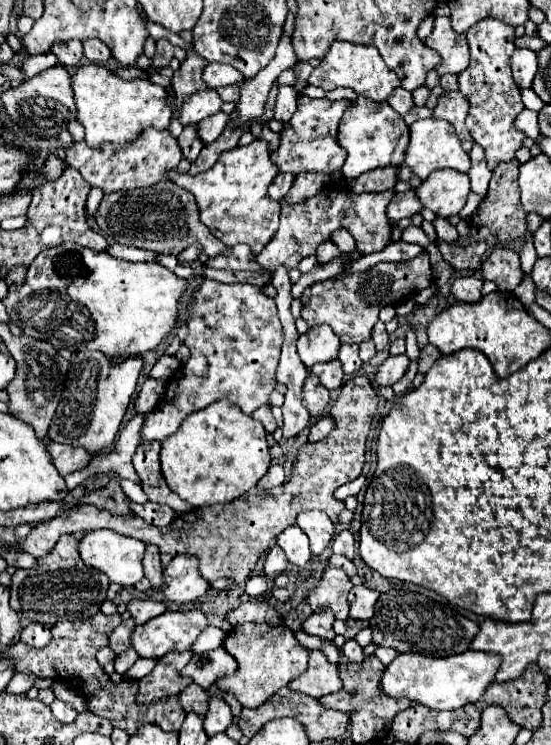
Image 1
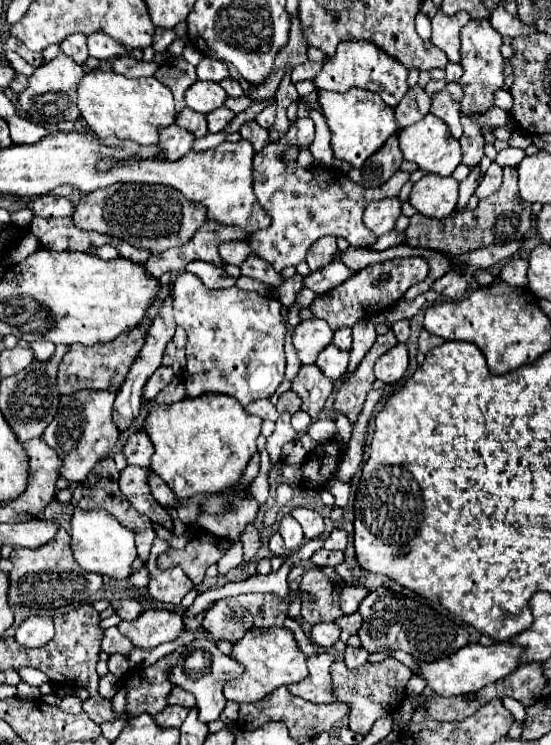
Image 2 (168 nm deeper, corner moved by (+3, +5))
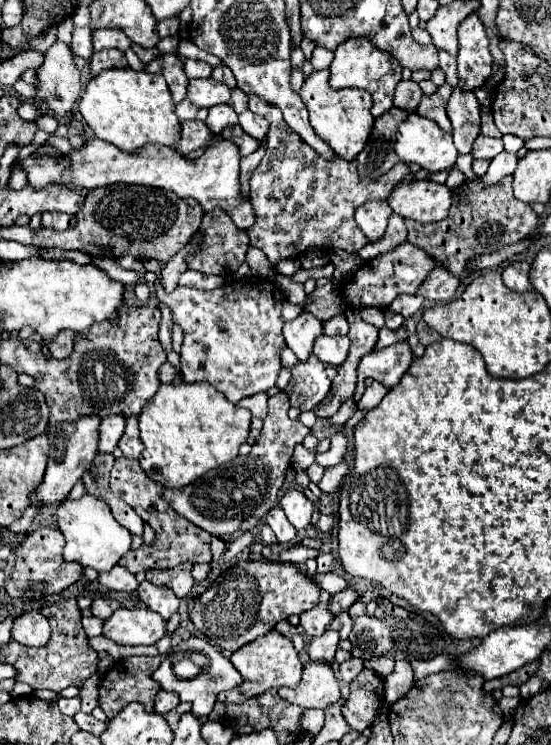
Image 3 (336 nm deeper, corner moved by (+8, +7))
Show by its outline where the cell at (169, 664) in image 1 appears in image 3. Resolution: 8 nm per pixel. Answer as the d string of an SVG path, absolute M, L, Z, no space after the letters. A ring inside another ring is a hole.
M139 656L139 658L127 658L117 662L103 678L101 682L101 690L99 690L99 706L105 710L107 718L113 720L121 708L125 708L129 702L141 702L145 706L145 712L155 712L153 702L157 692L161 690L161 686L151 678L151 674L155 672L155 668L159 666L161 658L149 658L149 656Z

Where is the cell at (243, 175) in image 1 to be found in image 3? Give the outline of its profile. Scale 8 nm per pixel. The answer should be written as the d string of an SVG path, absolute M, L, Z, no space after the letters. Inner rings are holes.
M93 138L85 142L81 148L73 148L67 154L59 154L59 156L31 154L15 162L11 172L15 172L17 166L25 170L29 186L33 186L35 190L41 190L53 184L69 184L69 186L79 186L85 190L93 190L93 188L109 186L109 184L121 184L121 182L143 184L151 188L173 190L181 198L195 198L205 212L213 208L221 208L229 212L229 216L241 230L247 230L249 226L255 224L251 202L241 194L239 148L233 140L221 140L219 144L207 148L203 156L195 160L187 160L179 152L175 152L171 146L145 144L143 148L137 148L135 152L125 152L113 144L107 144L105 140Z

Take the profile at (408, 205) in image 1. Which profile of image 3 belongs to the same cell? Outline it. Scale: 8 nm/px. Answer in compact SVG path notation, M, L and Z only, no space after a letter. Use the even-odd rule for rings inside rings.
M373 200L373 202L365 202L357 208L355 222L365 232L369 242L375 242L385 234L387 220L391 214L393 214L393 210L387 204L387 200Z

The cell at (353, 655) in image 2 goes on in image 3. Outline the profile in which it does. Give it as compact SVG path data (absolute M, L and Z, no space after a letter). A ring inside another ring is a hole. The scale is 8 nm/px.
M351 656L349 660L345 660L345 662L339 664L339 676L345 682L355 680L361 670L363 670L363 660L361 658L355 658L355 656Z

